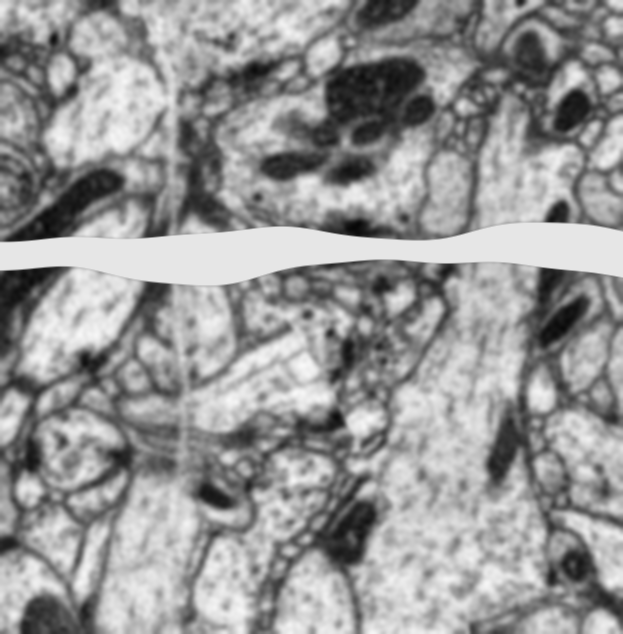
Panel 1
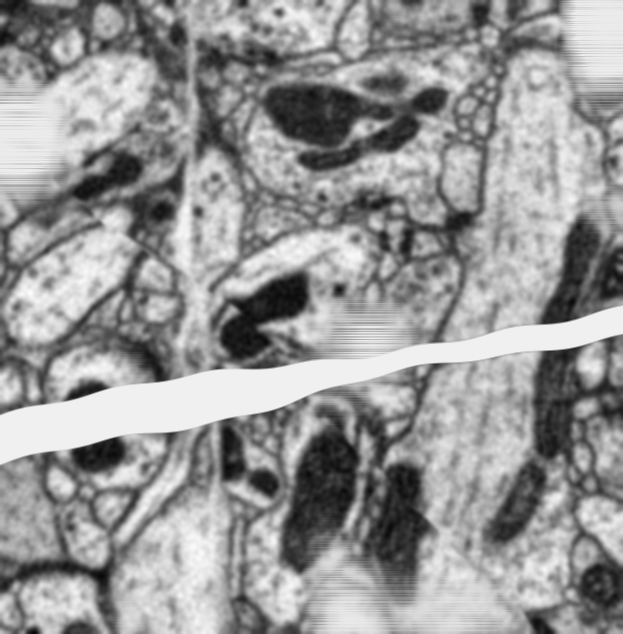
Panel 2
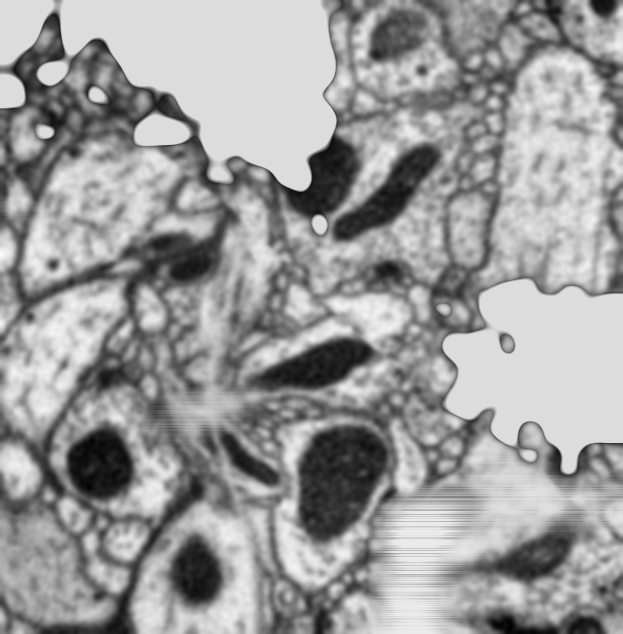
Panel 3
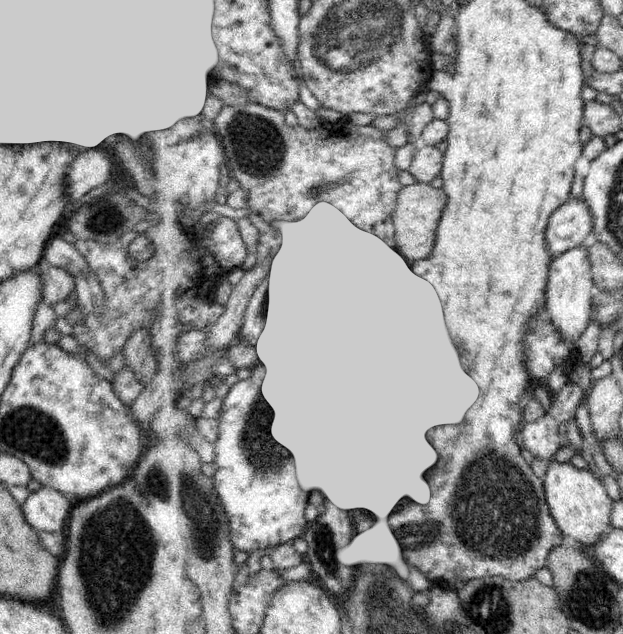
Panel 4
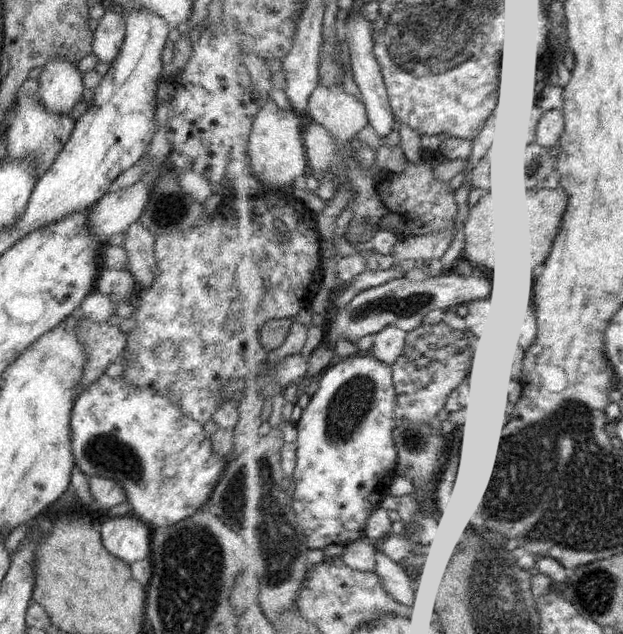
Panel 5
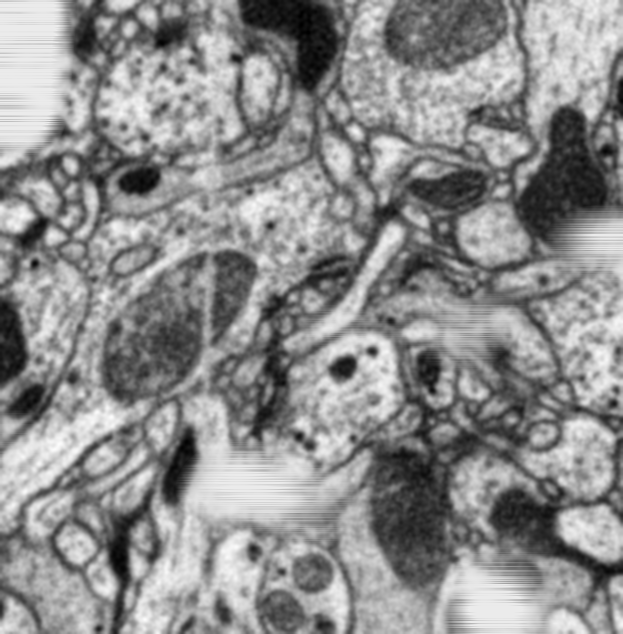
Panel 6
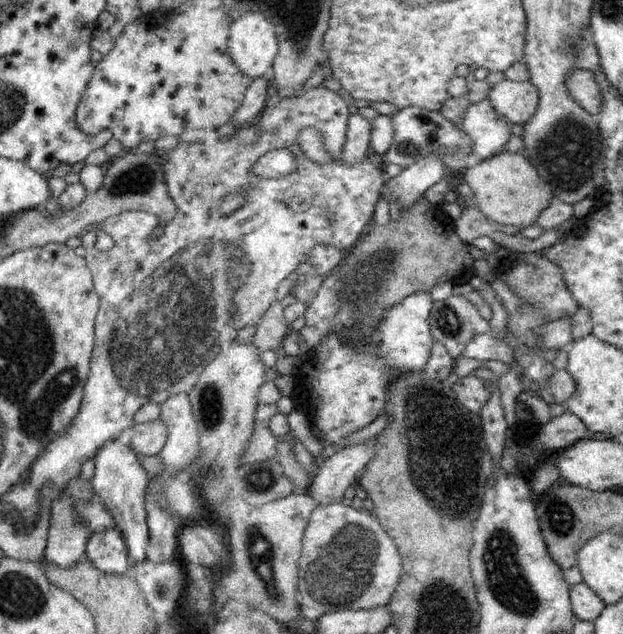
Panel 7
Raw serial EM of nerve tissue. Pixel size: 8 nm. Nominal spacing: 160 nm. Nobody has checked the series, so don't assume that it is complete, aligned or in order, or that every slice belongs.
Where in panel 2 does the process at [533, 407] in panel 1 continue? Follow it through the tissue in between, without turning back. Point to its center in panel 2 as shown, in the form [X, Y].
[594, 359]

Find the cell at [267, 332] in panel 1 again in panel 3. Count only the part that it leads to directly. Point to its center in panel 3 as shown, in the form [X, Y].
[300, 303]

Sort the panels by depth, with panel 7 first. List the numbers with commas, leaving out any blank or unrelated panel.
7, 6, 5, 4, 3, 2, 1

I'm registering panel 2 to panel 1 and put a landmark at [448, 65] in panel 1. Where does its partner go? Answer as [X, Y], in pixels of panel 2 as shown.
[469, 59]

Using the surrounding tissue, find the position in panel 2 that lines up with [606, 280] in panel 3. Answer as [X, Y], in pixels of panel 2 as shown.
[592, 252]

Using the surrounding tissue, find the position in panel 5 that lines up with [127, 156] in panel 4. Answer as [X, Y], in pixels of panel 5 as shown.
[204, 161]

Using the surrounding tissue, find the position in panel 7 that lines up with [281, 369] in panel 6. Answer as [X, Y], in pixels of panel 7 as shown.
[299, 340]

